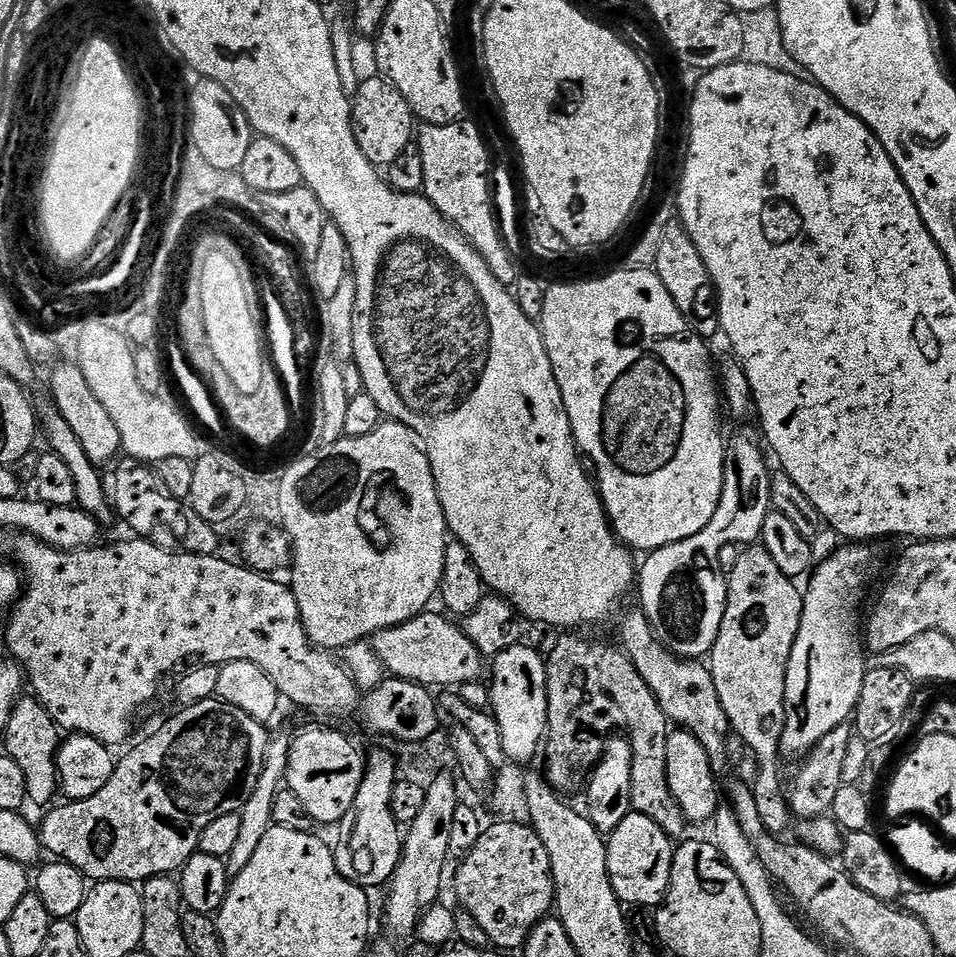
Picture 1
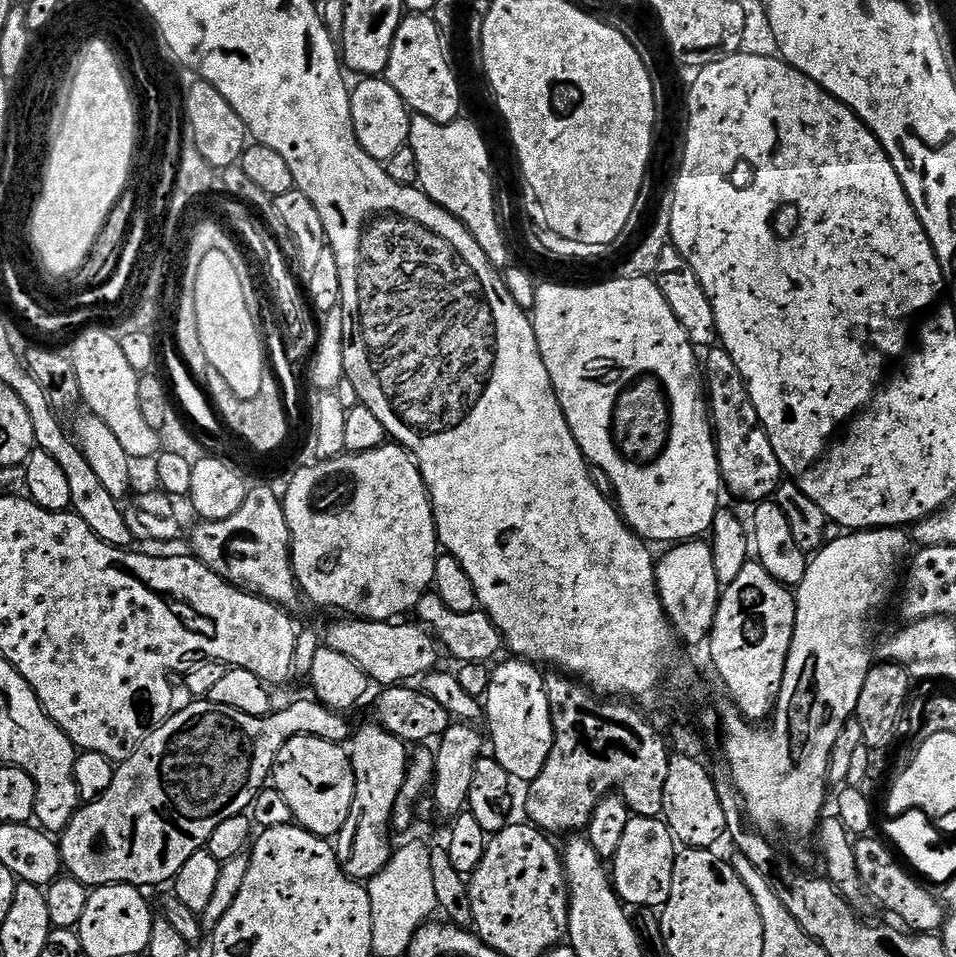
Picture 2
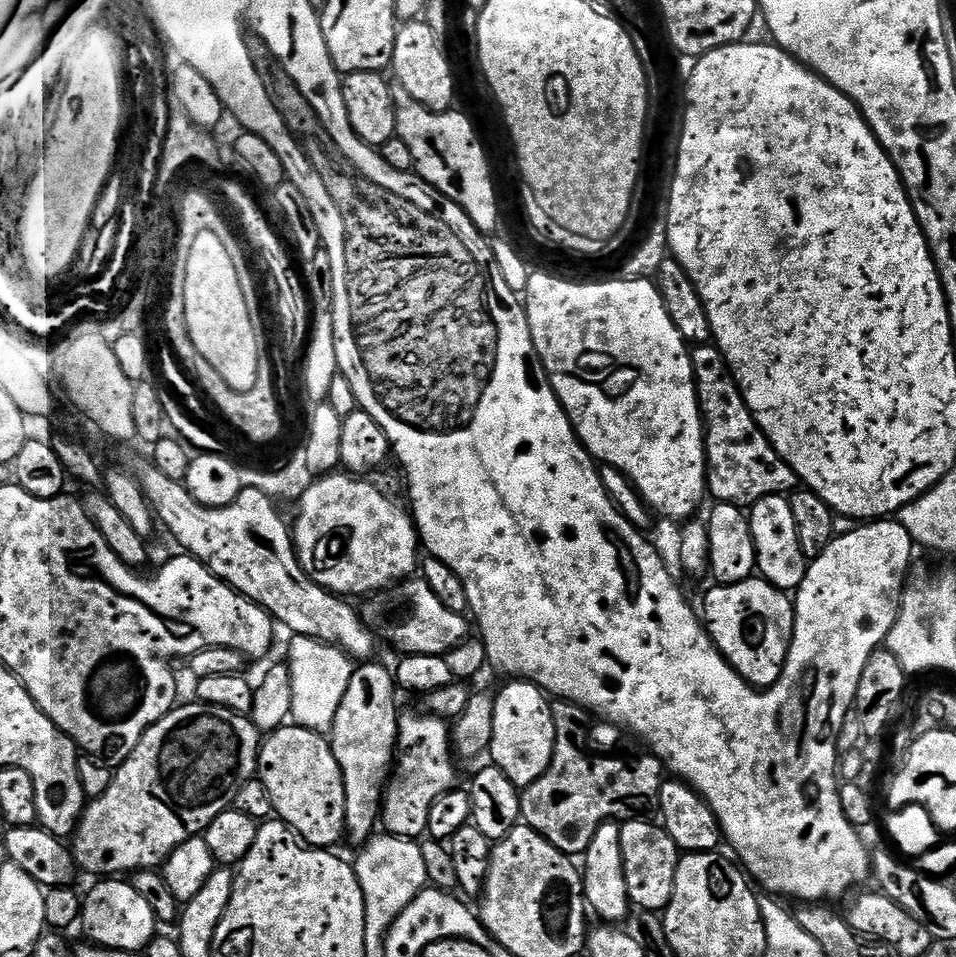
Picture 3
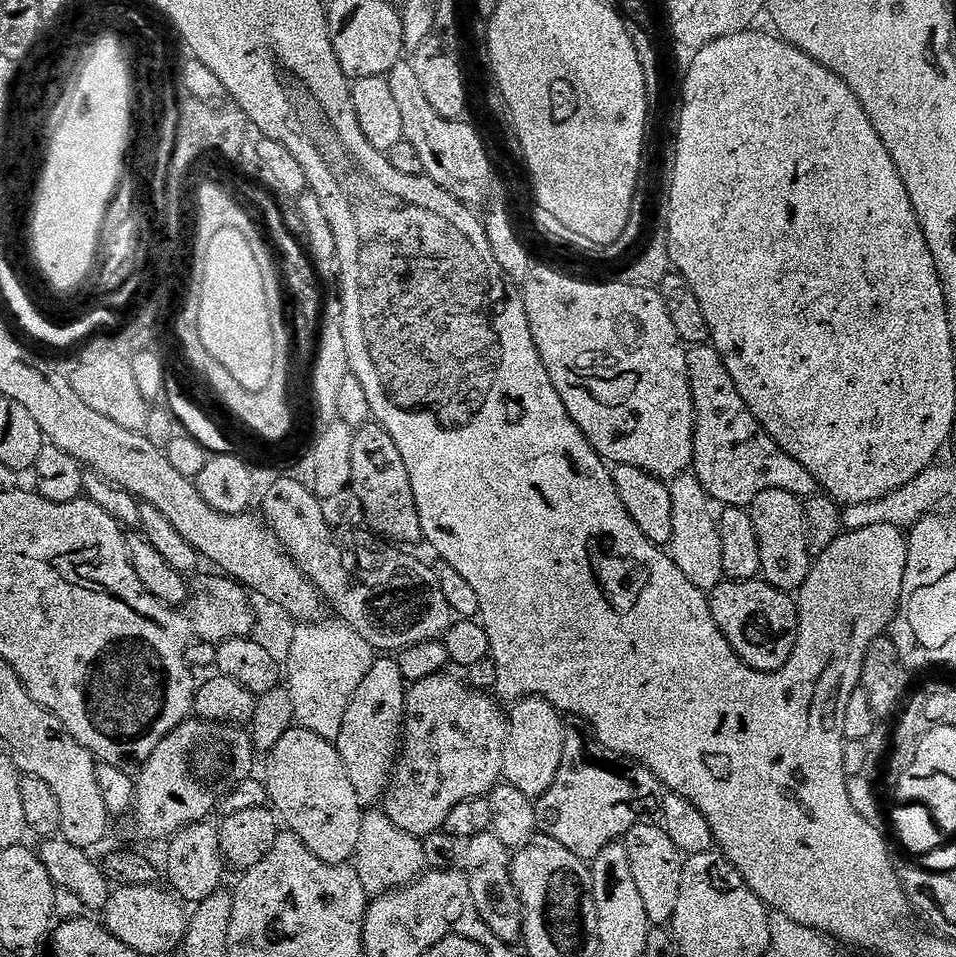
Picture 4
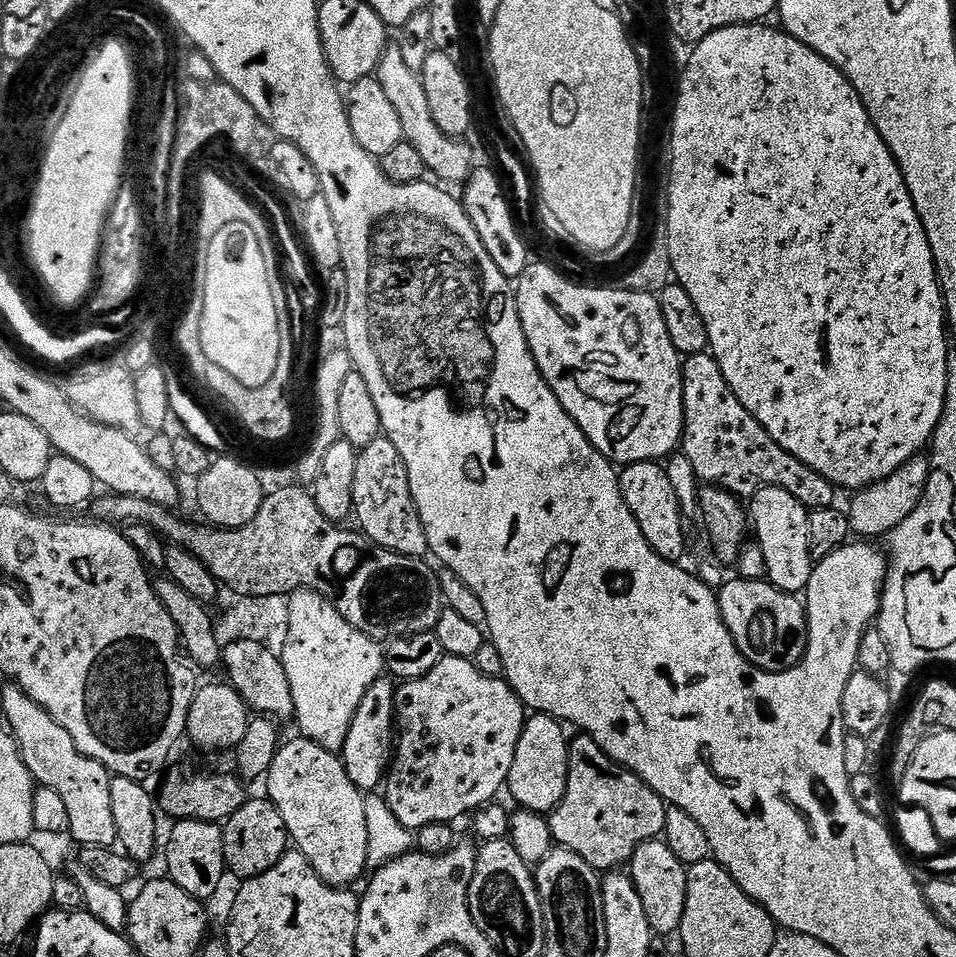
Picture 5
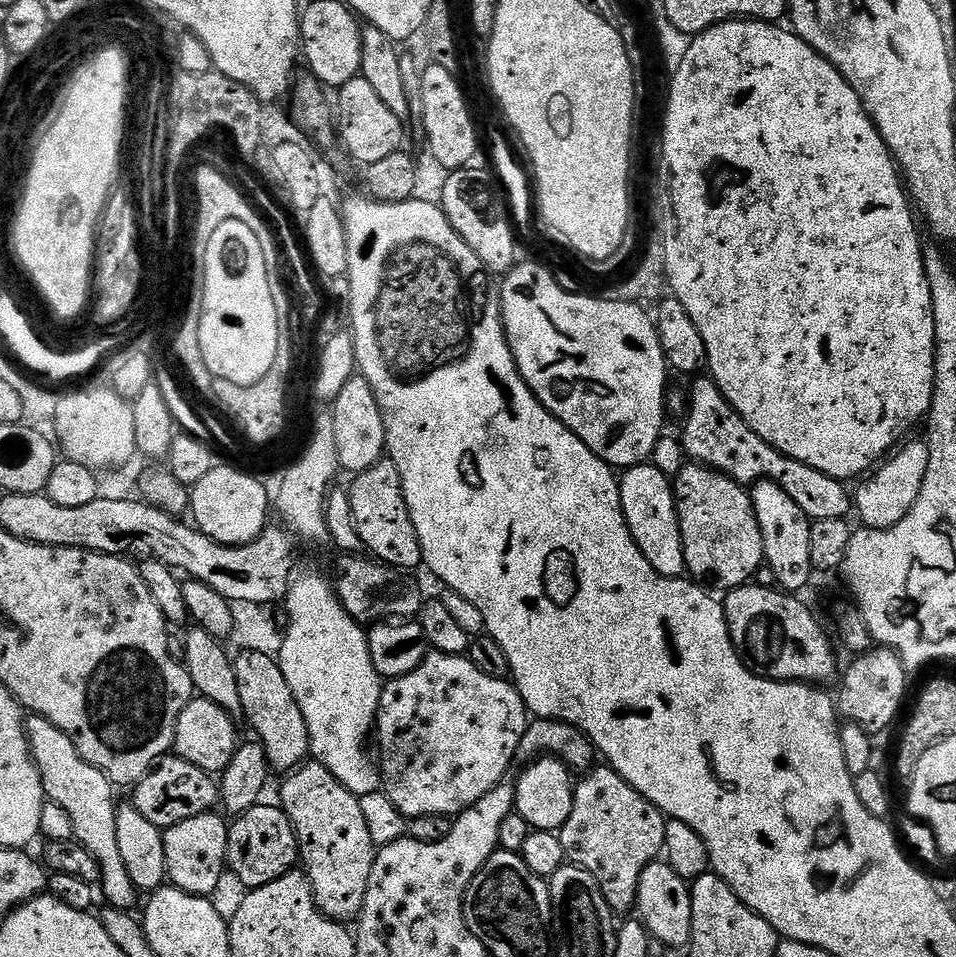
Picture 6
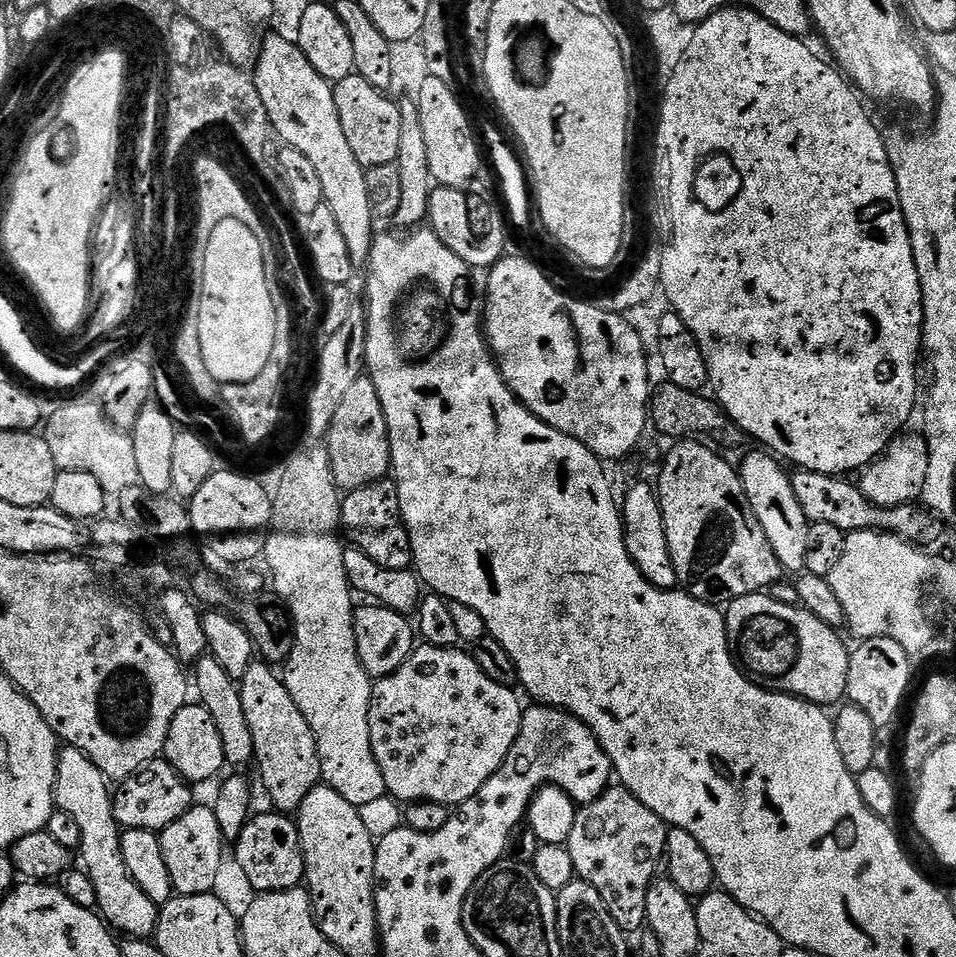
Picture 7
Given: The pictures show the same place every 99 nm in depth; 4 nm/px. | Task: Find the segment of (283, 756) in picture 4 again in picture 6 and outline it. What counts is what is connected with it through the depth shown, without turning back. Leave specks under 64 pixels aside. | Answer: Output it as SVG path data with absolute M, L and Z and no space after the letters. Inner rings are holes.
M315 762L301 764L283 780L278 804L296 831L302 868L321 914L341 922L355 921L362 910L366 886L370 886L370 870L374 870L378 851L362 814L360 797L350 794L326 766Z

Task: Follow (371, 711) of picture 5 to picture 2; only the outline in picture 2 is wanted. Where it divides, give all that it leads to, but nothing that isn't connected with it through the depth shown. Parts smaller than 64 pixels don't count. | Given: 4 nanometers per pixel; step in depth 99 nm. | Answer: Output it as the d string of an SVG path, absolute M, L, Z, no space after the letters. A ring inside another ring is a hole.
M371 722L372 724L366 725L362 732L357 733L356 744L356 752L354 748L354 756L352 759L352 769L355 770L355 792L354 792L354 800L351 803L350 814L347 815L347 820L343 824L343 829L336 837L335 849L336 849L336 857L339 859L340 868L343 870L347 876L351 877L353 880L357 882L368 882L373 877L375 877L379 872L384 869L390 860L390 857L393 855L394 846L390 844L390 834L392 835L392 812L394 808L394 802L397 801L397 796L401 792L402 786L405 784L407 780L407 774L410 770L410 756L408 760L408 754L406 750L408 750L405 741L397 739L396 736L390 734L389 732L385 732L377 723Z

